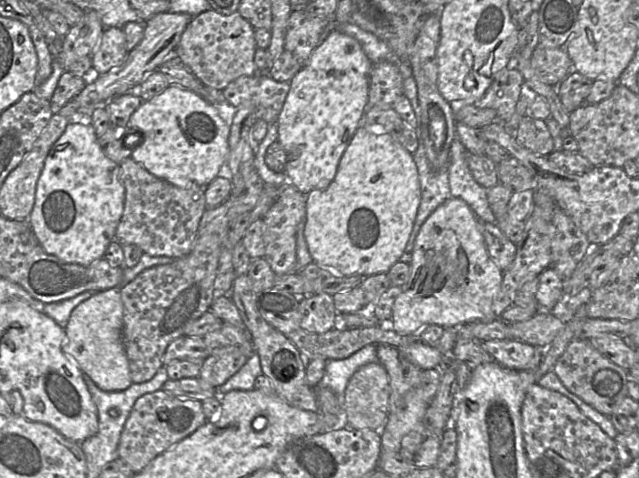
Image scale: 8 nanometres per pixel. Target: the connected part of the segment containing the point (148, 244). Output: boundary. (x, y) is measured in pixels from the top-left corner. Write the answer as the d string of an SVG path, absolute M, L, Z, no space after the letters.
M132 157L124 159L119 167L120 179L125 187L125 203L116 239L121 244L136 245L151 256L180 258L189 254L207 209L205 187L174 186L151 174Z

